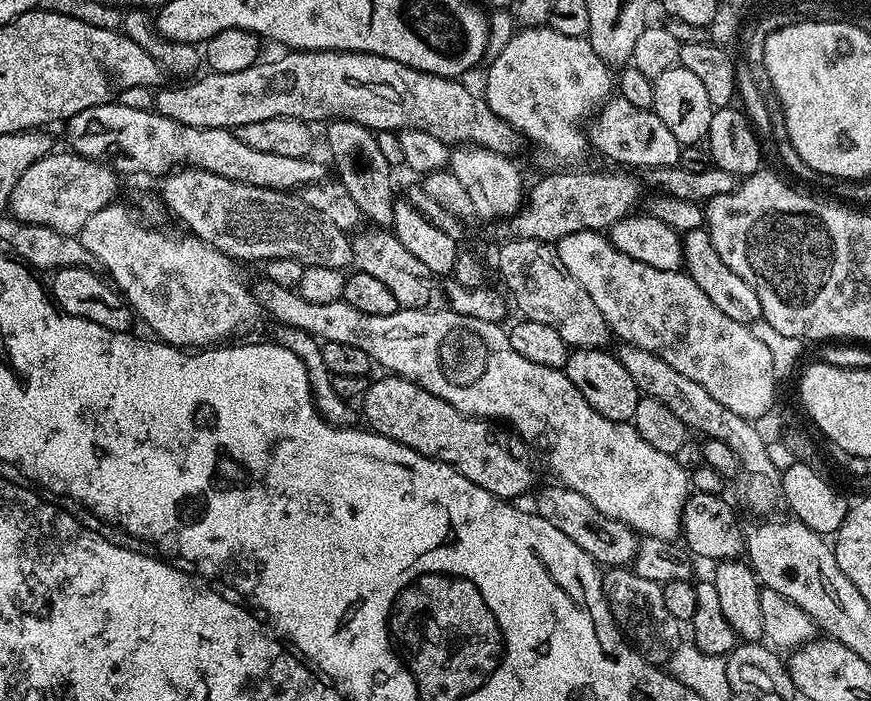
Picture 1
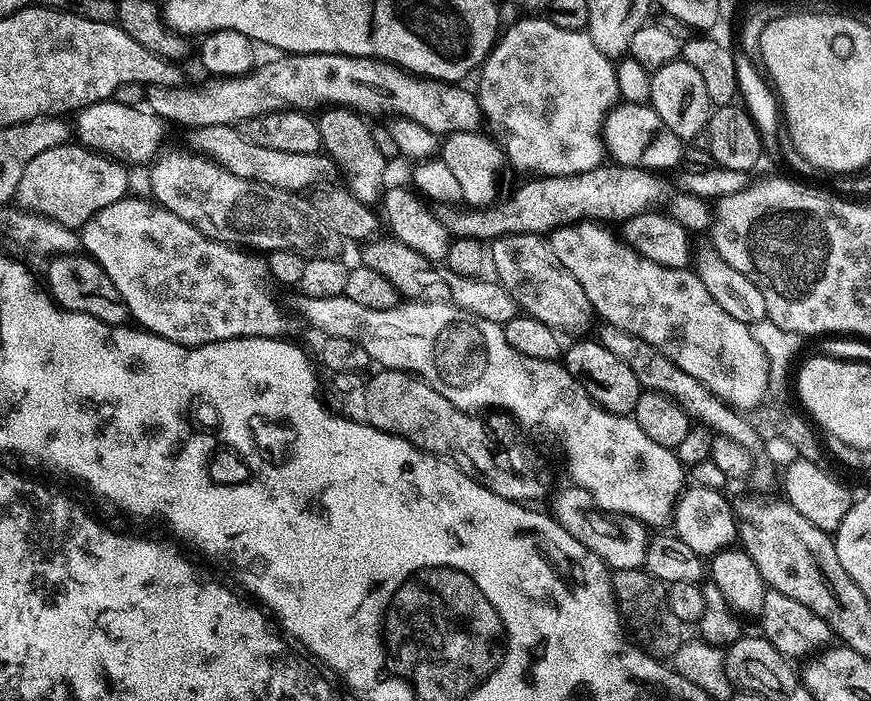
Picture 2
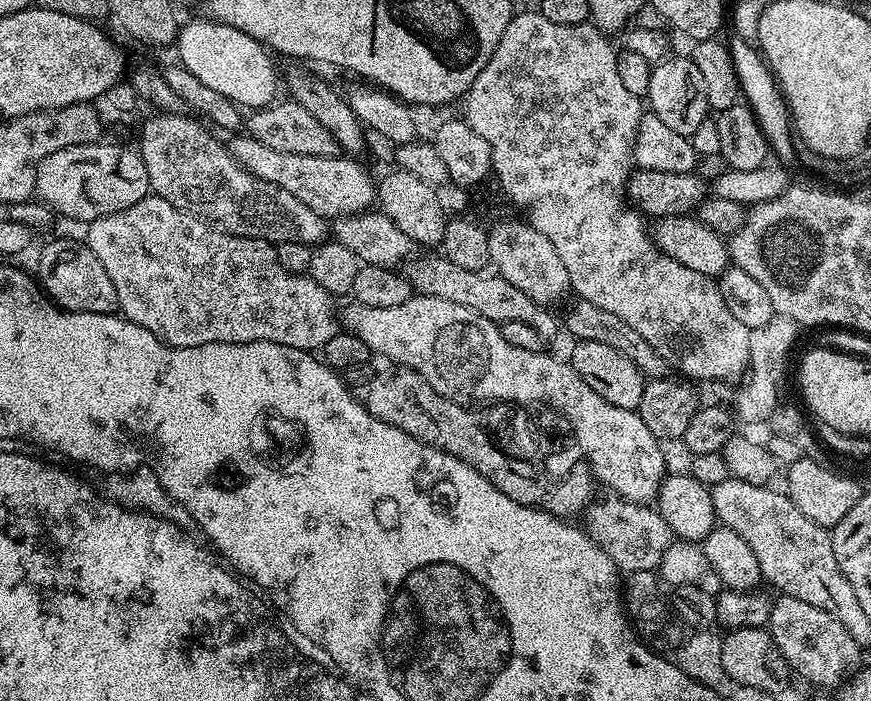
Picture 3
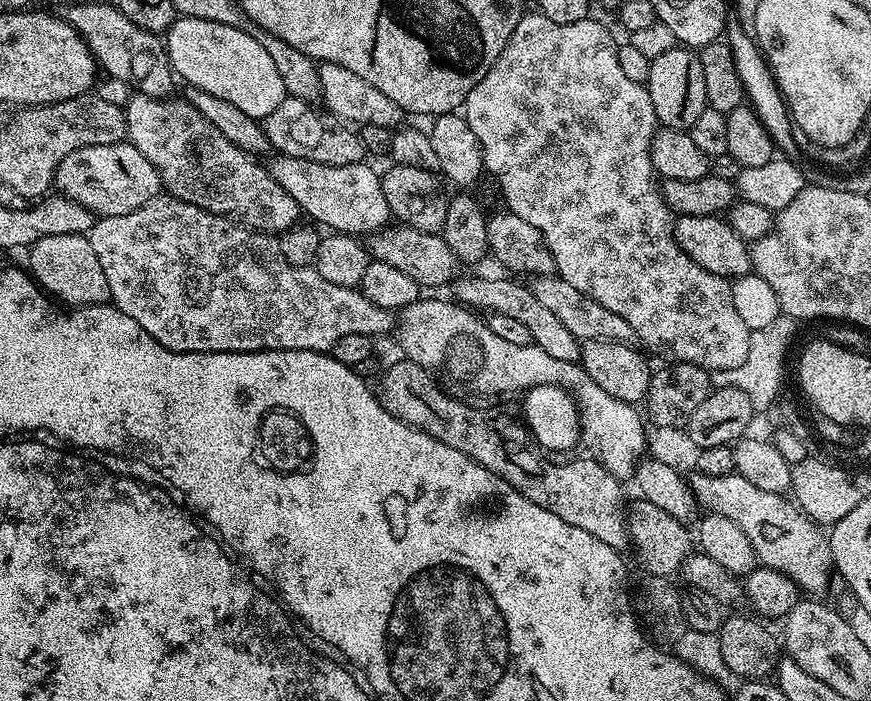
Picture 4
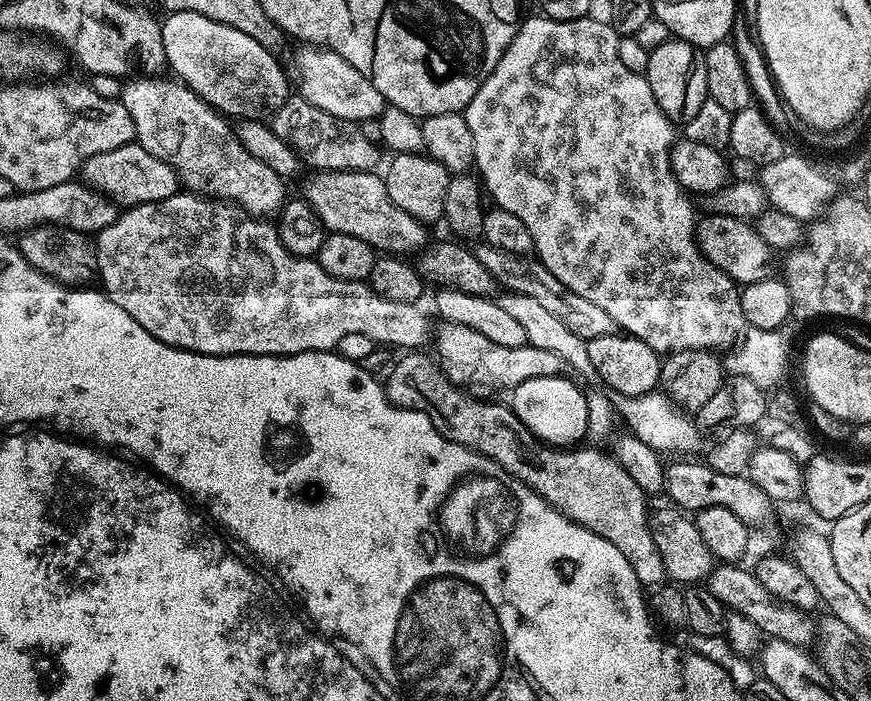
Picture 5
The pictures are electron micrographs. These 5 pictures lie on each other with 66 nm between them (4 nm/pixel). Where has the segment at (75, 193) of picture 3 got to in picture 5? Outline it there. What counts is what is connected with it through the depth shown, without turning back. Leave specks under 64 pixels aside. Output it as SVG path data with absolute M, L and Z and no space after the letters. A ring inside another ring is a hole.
M135 142L118 146L118 150L106 150L106 154L89 156L82 165L83 183L93 192L100 192L117 206L133 208L136 204L158 202L176 195L181 182L176 171L162 158L154 158L150 150Z

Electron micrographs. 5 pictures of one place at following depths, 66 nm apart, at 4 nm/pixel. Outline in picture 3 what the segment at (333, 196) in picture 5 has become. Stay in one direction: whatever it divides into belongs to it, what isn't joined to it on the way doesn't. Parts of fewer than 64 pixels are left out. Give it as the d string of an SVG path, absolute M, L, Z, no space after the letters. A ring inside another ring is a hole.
M247 134L231 137L230 151L234 159L254 178L271 182L294 194L301 202L306 202L310 210L325 218L354 216L369 211L377 203L378 188L372 184L372 176L356 161L347 155L315 156L314 154L286 154L283 150L273 150L263 142L258 142Z

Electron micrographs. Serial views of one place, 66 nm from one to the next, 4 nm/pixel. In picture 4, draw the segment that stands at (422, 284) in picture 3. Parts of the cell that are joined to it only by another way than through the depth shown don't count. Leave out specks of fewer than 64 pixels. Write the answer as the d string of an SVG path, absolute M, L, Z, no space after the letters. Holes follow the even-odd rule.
M461 275L450 288L450 291L453 292L451 295L461 305L480 314L510 314L510 318L522 322L522 326L530 330L532 343L546 350L550 358L558 358L567 364L575 364L579 361L581 341L577 340L574 334L570 334L570 330L566 330L561 320L552 311L546 310L546 306L542 306L538 298L534 298L532 289L527 283L519 284L516 281L519 279L516 278L503 280L500 276L463 276Z

